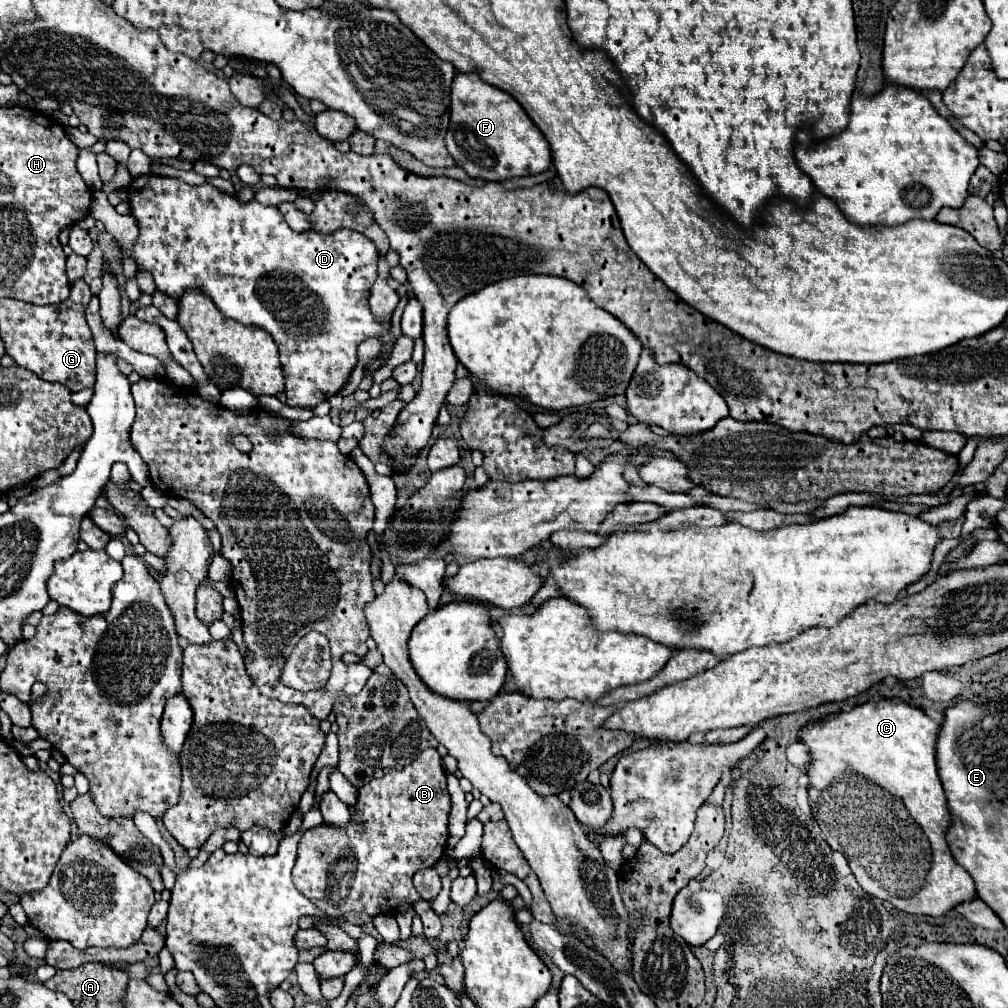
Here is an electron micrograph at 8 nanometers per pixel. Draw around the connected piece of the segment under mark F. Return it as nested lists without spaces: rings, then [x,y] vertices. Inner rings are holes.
[[[458,73],[454,77],[450,127],[444,139],[456,165],[470,177],[486,181],[538,175],[552,165],[550,145],[522,105],[510,93],[484,83],[476,73]]]

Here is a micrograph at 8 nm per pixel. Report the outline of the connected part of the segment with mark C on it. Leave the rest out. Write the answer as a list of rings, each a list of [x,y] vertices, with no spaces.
[[[880,699],[866,701],[846,713],[838,713],[826,723],[812,723],[812,727],[800,735],[810,749],[808,795],[812,815],[828,845],[846,857],[856,881],[868,895],[884,899],[900,911],[930,917],[942,917],[956,905],[976,899],[976,885],[972,877],[956,863],[946,841],[952,815],[938,777],[938,733],[940,725],[934,723],[922,709]]]

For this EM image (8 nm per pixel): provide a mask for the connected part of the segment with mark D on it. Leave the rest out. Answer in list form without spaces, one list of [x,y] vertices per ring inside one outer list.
[[[142,175],[142,177],[136,177],[132,179],[132,183],[128,185],[128,205],[130,205],[130,215],[136,219],[138,223],[138,229],[140,229],[140,235],[138,239],[134,241],[134,245],[130,249],[122,247],[118,241],[114,241],[112,249],[120,253],[120,261],[124,263],[126,255],[138,265],[138,269],[142,271],[150,271],[152,277],[154,277],[154,283],[156,283],[156,289],[164,295],[170,295],[172,299],[180,299],[184,295],[184,291],[188,289],[196,289],[196,291],[204,291],[212,303],[218,307],[218,311],[228,317],[228,319],[234,319],[242,325],[250,325],[250,327],[258,327],[258,329],[264,329],[272,335],[274,343],[278,345],[280,349],[280,363],[282,363],[282,371],[284,371],[284,379],[286,379],[286,397],[288,397],[288,405],[290,407],[316,407],[318,403],[330,399],[332,395],[340,393],[340,389],[346,385],[352,369],[356,367],[358,363],[358,345],[368,339],[368,337],[378,337],[382,341],[382,351],[388,351],[388,356],[384,358],[383,364],[386,363],[395,341],[390,333],[391,323],[378,323],[374,319],[374,315],[370,313],[370,307],[368,307],[368,295],[370,295],[370,287],[378,275],[378,249],[374,245],[372,239],[368,239],[366,235],[358,233],[358,231],[352,231],[352,229],[338,229],[334,233],[316,233],[316,231],[304,231],[304,233],[296,233],[290,229],[290,225],[284,221],[282,213],[278,211],[278,207],[266,207],[266,205],[260,205],[256,199],[252,199],[250,203],[242,203],[238,201],[236,197],[228,195],[228,193],[222,193],[220,189],[216,189],[214,185],[210,183],[204,183],[204,185],[188,185],[180,179],[174,179],[174,177],[160,177],[160,175]]]

